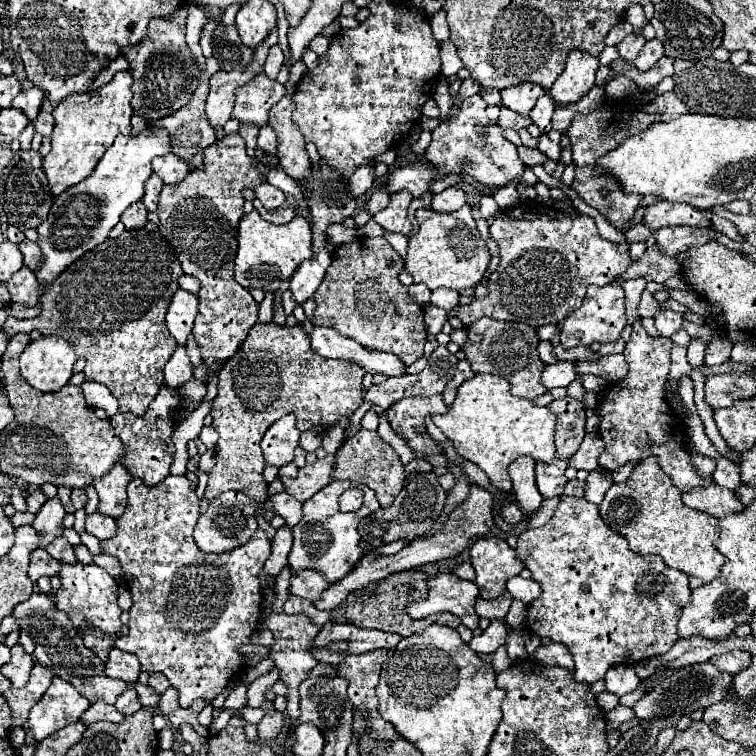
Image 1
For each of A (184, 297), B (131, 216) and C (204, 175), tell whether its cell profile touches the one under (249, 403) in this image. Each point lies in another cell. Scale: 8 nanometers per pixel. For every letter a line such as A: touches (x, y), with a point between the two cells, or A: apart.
A: apart
B: apart
C: touches (239, 345)

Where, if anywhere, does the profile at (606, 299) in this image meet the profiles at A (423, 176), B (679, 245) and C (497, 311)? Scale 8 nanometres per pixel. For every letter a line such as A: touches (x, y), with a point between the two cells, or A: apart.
A: apart
B: apart
C: touches (584, 298)

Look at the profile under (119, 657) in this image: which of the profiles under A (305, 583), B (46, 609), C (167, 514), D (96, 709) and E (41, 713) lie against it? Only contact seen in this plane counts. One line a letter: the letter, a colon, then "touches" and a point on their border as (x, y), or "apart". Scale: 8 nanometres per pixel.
A: apart
B: touches (113, 677)
C: touches (130, 653)
D: apart
E: apart

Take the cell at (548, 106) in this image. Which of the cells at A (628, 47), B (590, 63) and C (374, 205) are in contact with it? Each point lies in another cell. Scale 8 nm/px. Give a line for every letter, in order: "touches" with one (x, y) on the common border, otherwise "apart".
A: apart
B: touches (552, 98)
C: apart

